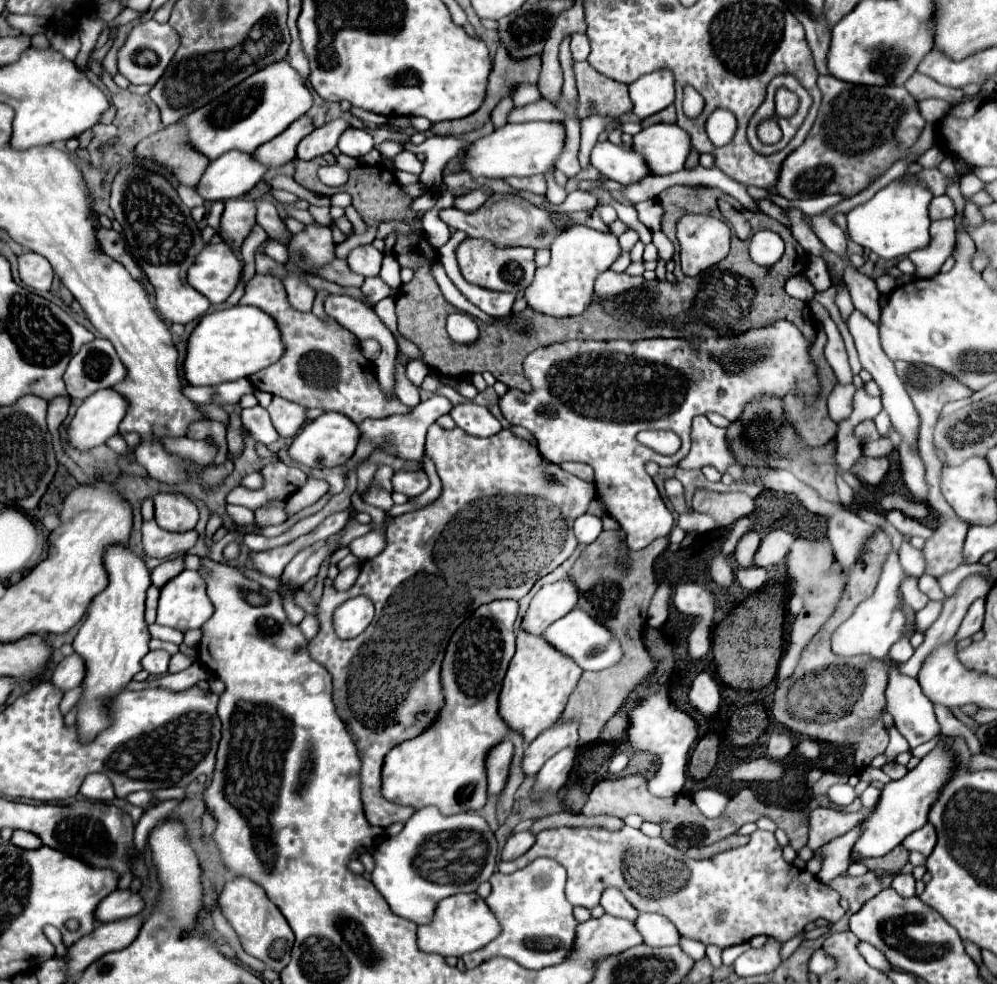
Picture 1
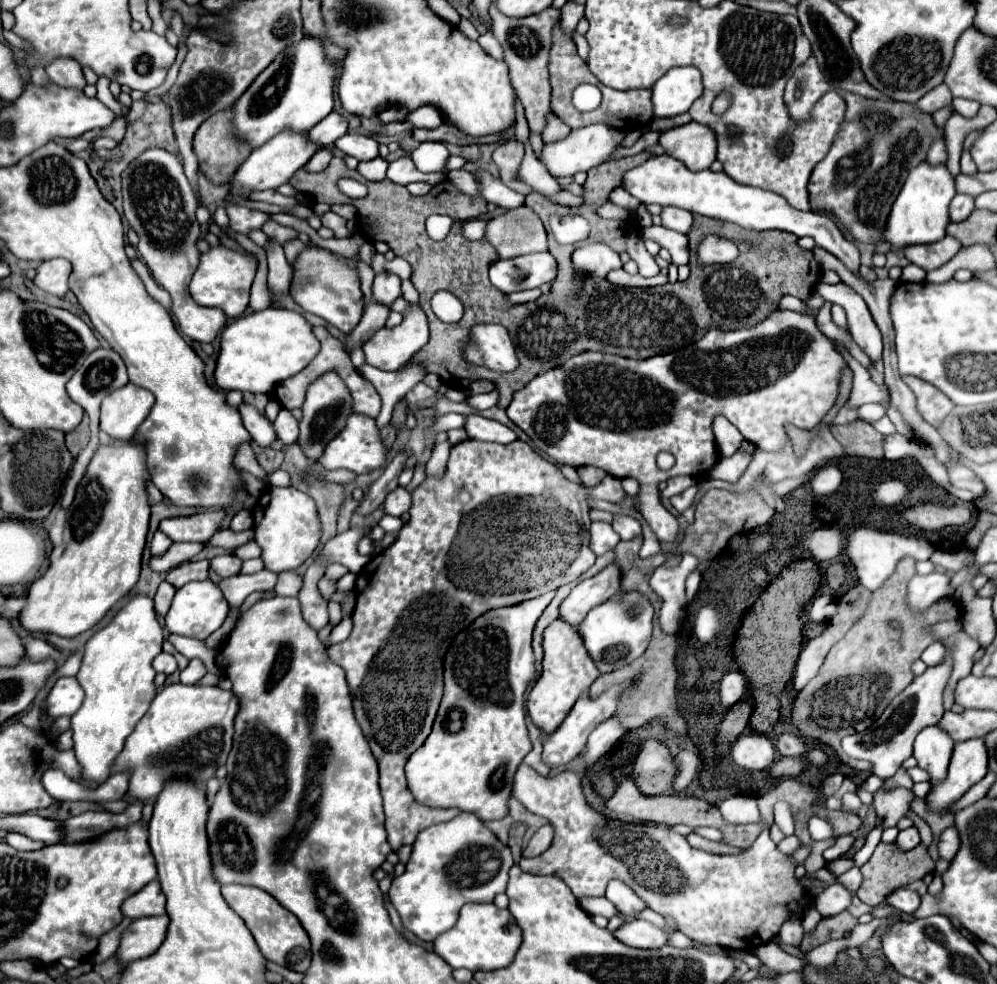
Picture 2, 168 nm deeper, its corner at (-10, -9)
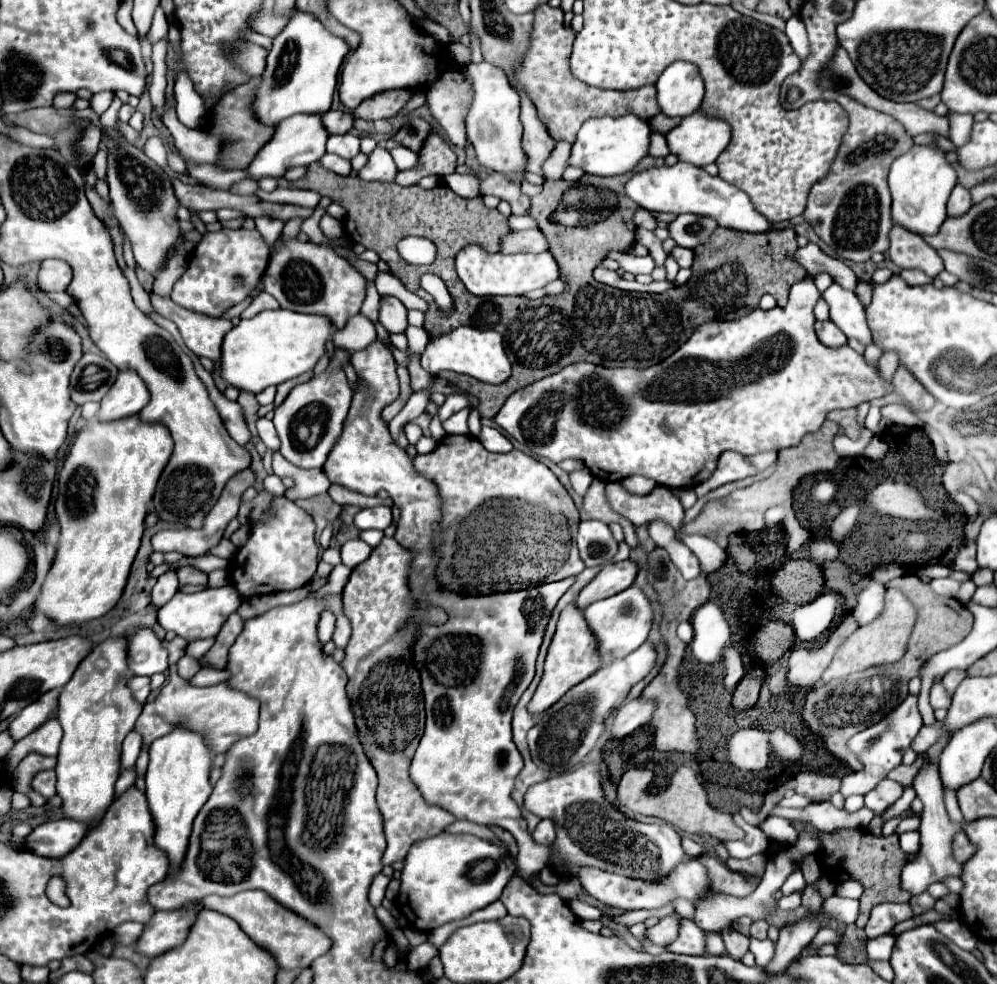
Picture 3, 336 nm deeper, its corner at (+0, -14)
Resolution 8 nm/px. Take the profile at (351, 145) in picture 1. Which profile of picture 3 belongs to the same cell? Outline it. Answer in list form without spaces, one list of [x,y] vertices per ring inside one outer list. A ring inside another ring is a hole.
[[[330,135],[326,143],[326,151],[334,153],[342,159],[352,159],[360,153],[360,139],[356,135]]]

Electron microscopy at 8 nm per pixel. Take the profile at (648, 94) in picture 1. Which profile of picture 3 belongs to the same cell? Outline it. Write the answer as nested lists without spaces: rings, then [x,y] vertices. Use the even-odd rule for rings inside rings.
[[[686,61],[672,63],[656,81],[656,99],[666,117],[686,117],[698,111],[704,83],[696,67]]]

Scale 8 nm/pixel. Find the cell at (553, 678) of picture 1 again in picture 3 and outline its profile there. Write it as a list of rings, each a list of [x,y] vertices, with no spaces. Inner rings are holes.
[[[568,605],[566,609],[562,609],[558,617],[556,633],[552,637],[552,643],[548,647],[548,655],[544,661],[544,675],[532,701],[528,703],[528,711],[536,717],[542,715],[542,711],[548,711],[548,707],[552,707],[558,699],[562,699],[568,689],[572,689],[574,685],[578,685],[598,669],[600,665],[598,665],[598,651],[594,647],[594,637],[590,635],[590,629],[586,627],[582,613],[574,605]]]

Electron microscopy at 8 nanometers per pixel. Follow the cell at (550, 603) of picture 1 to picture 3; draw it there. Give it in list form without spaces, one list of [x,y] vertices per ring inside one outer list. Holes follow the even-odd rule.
[[[620,561],[620,563],[608,563],[602,567],[602,571],[576,595],[574,605],[576,609],[584,611],[590,603],[612,597],[620,593],[622,589],[630,587],[634,583],[638,565],[632,561]]]

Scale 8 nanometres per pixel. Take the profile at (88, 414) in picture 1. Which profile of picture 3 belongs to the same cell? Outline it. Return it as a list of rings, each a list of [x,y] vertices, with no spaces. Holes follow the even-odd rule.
[[[120,371],[114,387],[100,401],[98,421],[116,421],[140,413],[150,401],[144,381],[134,371]]]

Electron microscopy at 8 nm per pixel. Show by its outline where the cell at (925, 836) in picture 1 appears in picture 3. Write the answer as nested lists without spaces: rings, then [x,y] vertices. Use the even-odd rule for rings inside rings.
[[[958,831],[958,833],[954,835],[954,839],[952,839],[952,857],[954,857],[958,863],[962,863],[962,861],[966,861],[972,853],[974,853],[972,843],[966,839],[966,835],[964,835],[962,831]]]

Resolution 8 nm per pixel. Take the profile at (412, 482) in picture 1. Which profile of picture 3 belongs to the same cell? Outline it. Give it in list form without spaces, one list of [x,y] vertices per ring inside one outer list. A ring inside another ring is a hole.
[[[376,505],[370,509],[362,509],[354,517],[354,525],[358,529],[386,529],[392,525],[392,511],[388,505]]]

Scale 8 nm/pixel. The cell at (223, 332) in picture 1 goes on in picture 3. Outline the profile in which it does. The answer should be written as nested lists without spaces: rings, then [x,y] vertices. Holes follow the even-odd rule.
[[[286,309],[264,311],[252,319],[242,319],[224,337],[220,377],[226,381],[226,385],[254,395],[270,385],[280,385],[294,379],[318,363],[324,353],[330,327],[332,325],[326,317]]]

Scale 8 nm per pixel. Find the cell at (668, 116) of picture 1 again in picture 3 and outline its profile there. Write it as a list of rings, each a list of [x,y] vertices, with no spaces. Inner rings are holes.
[[[660,113],[658,117],[650,119],[650,129],[652,129],[652,131],[658,131],[658,133],[662,133],[662,135],[666,135],[666,133],[672,131],[680,121],[682,121],[680,117],[666,117],[666,115]]]

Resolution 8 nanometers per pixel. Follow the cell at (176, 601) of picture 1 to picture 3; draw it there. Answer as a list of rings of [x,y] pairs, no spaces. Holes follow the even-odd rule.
[[[224,585],[224,587],[218,587],[218,589],[206,589],[206,591],[200,591],[200,593],[176,591],[176,595],[164,607],[158,609],[158,623],[166,631],[174,631],[178,637],[182,637],[190,643],[190,641],[196,641],[196,639],[214,637],[220,631],[226,617],[230,613],[234,613],[240,607],[240,603],[242,603],[242,597],[240,597],[240,593],[236,591],[234,585]]]

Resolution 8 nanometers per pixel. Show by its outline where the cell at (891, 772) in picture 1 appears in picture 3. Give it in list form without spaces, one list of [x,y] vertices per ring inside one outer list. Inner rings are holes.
[[[882,779],[870,793],[864,795],[864,805],[874,811],[876,815],[882,815],[886,807],[896,803],[902,797],[900,783],[894,783],[890,779]]]

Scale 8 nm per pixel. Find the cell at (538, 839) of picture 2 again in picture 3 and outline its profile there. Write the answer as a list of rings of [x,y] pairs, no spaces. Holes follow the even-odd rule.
[[[542,819],[532,833],[532,839],[538,845],[550,845],[554,841],[554,823],[550,819]]]

